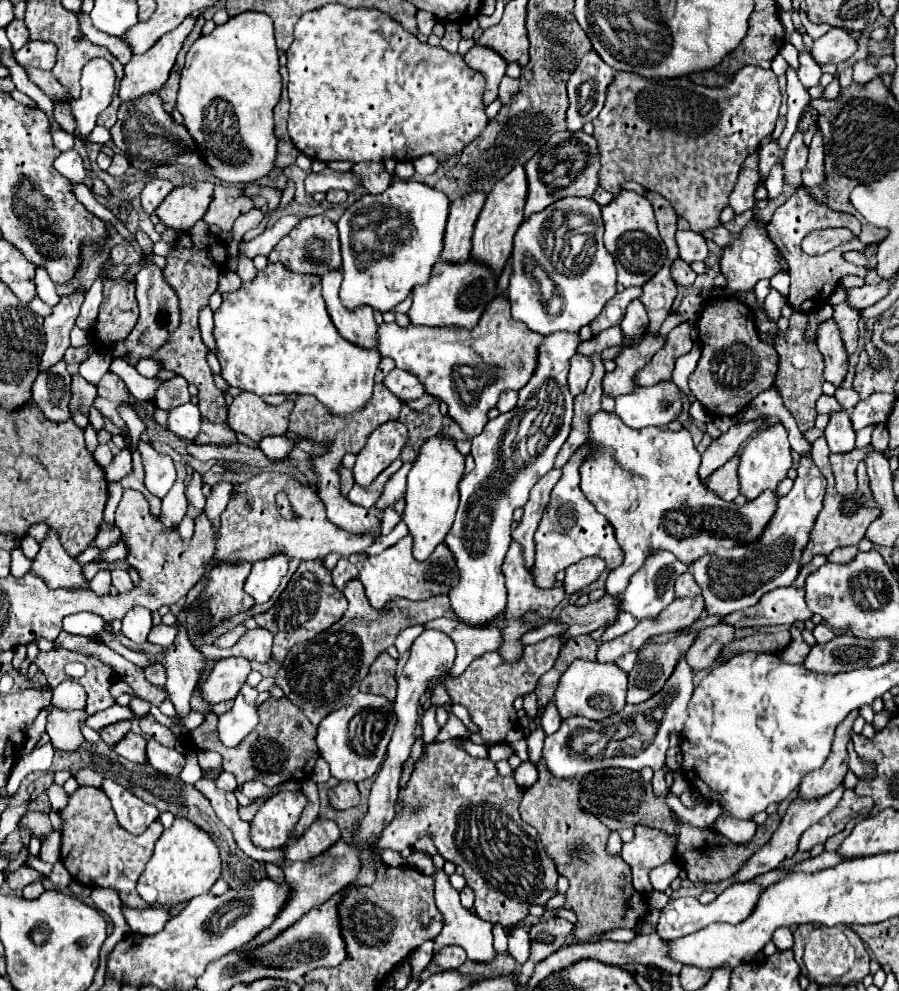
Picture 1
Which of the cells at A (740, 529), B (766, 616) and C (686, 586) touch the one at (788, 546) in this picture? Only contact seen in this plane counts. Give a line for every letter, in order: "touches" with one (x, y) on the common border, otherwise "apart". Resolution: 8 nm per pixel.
A: touches (739, 545)
B: touches (758, 601)
C: touches (695, 581)

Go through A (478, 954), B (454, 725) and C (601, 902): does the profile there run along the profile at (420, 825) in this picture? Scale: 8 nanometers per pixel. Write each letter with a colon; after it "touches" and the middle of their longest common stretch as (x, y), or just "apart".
A: touches (481, 917)
B: touches (443, 741)
C: touches (537, 833)

